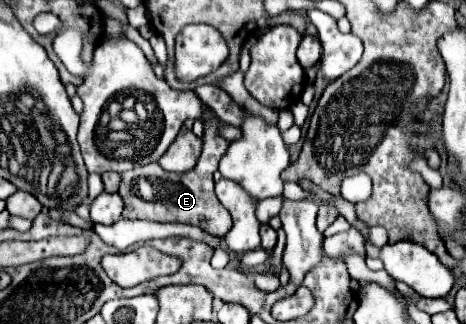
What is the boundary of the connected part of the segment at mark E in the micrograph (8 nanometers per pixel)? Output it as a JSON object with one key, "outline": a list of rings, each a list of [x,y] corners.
{"outline":[[[214,122],[204,124],[204,138],[202,140],[204,140],[204,146],[202,146],[202,154],[198,158],[198,164],[188,172],[182,172],[182,174],[166,172],[156,162],[124,172],[122,182],[120,182],[120,190],[118,190],[118,194],[124,200],[122,216],[152,220],[152,222],[192,224],[212,236],[218,236],[218,238],[224,236],[230,230],[230,214],[224,210],[224,206],[220,204],[220,200],[214,194],[212,174],[218,170],[218,162],[230,142],[226,142],[224,138],[218,136]]]}

